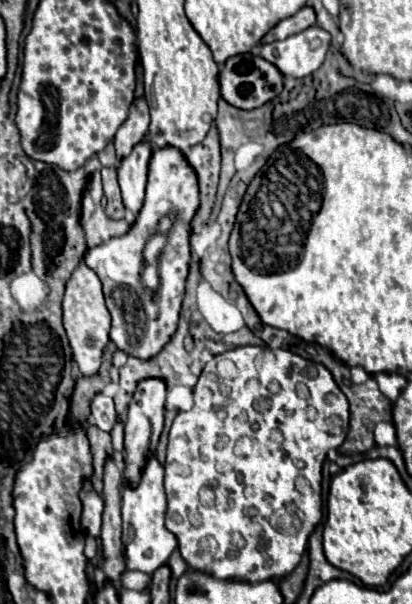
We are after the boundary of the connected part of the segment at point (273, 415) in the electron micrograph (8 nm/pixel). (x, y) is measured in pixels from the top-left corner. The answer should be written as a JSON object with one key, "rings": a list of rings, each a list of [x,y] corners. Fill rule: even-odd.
{"rings":[[[242,346],[214,356],[194,388],[194,408],[174,418],[164,465],[164,488],[168,496],[166,528],[178,538],[178,548],[186,564],[218,580],[258,584],[286,578],[300,564],[308,536],[322,518],[322,462],[330,448],[334,450],[344,442],[348,416],[348,400],[322,364],[286,350],[270,350],[268,346]],[[220,360],[230,360],[234,365],[222,370]],[[242,436],[254,438],[260,444],[260,452],[248,456],[234,454],[234,446]],[[202,488],[216,488],[218,498],[204,504],[200,500]],[[292,502],[304,514],[304,524],[296,534],[286,536],[270,524],[270,518],[276,510]],[[226,554],[234,554],[236,560],[230,564],[224,562]]]}

